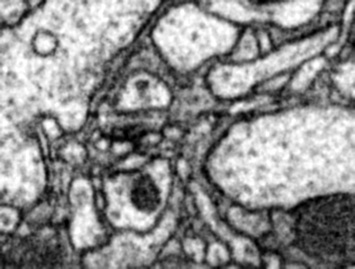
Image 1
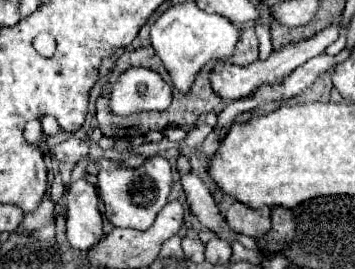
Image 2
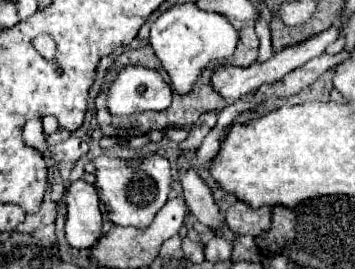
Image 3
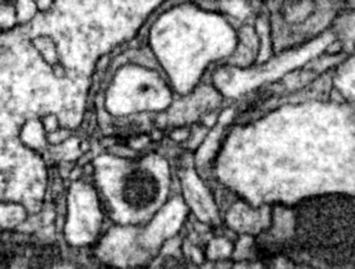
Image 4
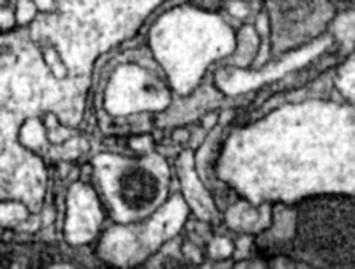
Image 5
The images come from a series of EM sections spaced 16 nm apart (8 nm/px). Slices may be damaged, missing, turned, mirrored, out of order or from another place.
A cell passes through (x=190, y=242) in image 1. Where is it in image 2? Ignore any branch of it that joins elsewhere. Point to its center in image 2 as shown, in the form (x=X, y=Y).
(x=194, y=249)

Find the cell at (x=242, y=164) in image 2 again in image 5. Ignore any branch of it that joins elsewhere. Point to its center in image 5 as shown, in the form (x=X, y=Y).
(x=318, y=147)

